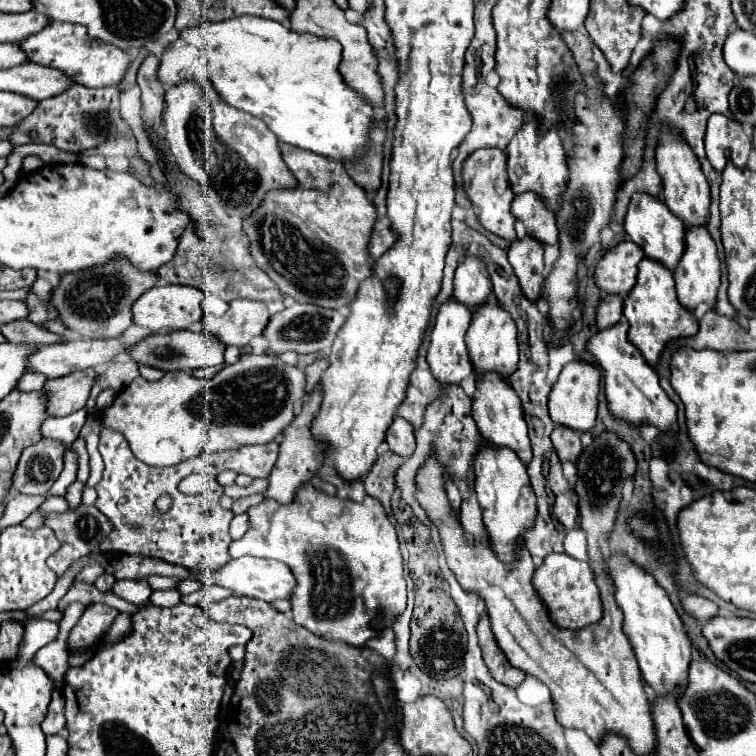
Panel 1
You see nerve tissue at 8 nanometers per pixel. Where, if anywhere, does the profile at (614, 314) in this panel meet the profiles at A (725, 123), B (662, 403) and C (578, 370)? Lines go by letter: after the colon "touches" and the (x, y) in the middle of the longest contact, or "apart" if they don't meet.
A: apart
B: touches (612, 325)
C: apart

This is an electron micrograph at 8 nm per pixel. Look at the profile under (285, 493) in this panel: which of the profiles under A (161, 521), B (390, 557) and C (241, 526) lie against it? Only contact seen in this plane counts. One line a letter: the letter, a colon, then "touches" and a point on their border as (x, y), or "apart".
A: touches (276, 459)
B: touches (289, 502)
C: apart

